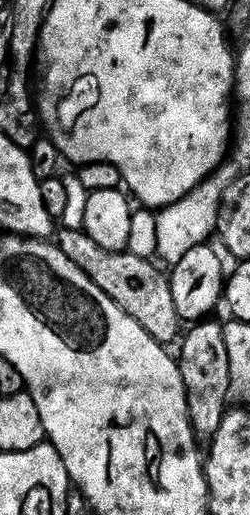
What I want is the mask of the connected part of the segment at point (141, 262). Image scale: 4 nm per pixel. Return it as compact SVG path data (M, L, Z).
M59 230L56 245L68 261L76 261L76 265L88 273L90 280L100 285L100 289L104 289L104 293L108 293L108 297L112 297L112 301L116 301L116 305L120 305L124 313L135 319L156 342L170 345L174 338L179 338L180 320L176 313L176 301L172 301L169 278L165 274L162 276L148 260L141 259L141 254L100 249L100 245L96 245L85 230Z

